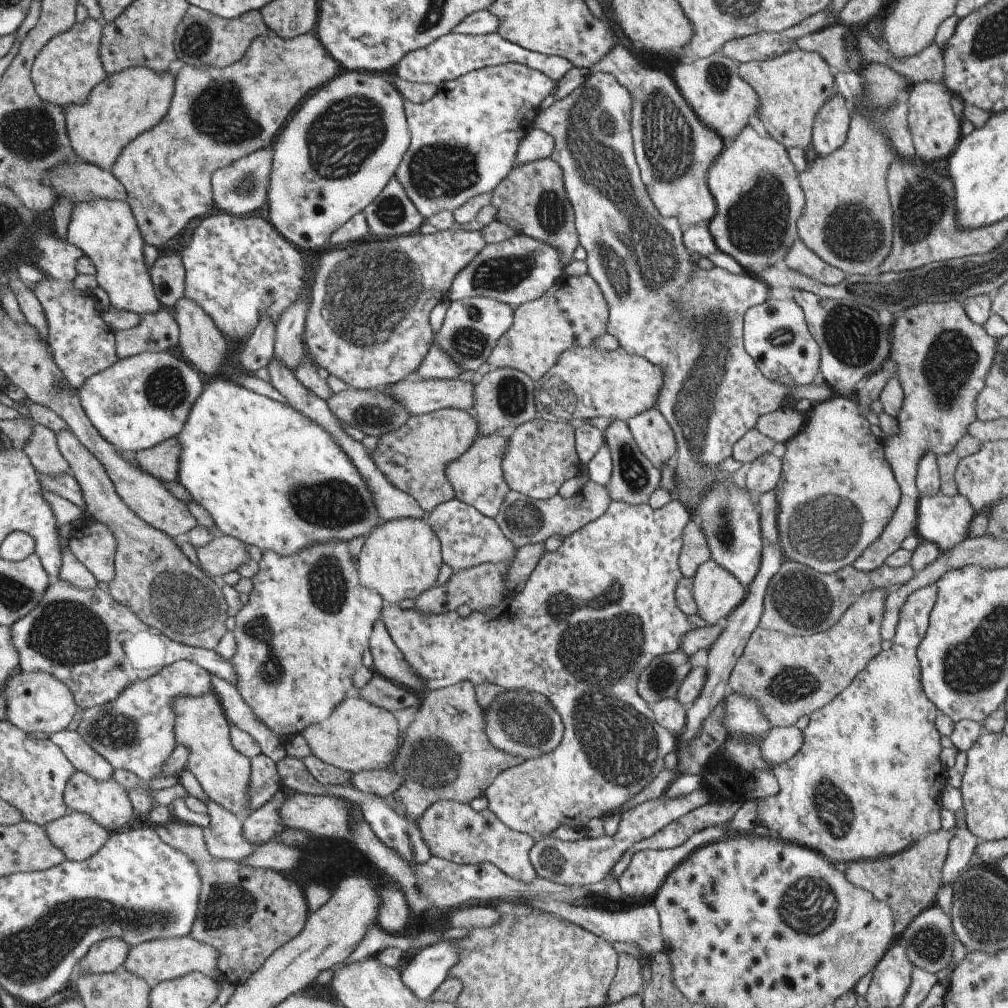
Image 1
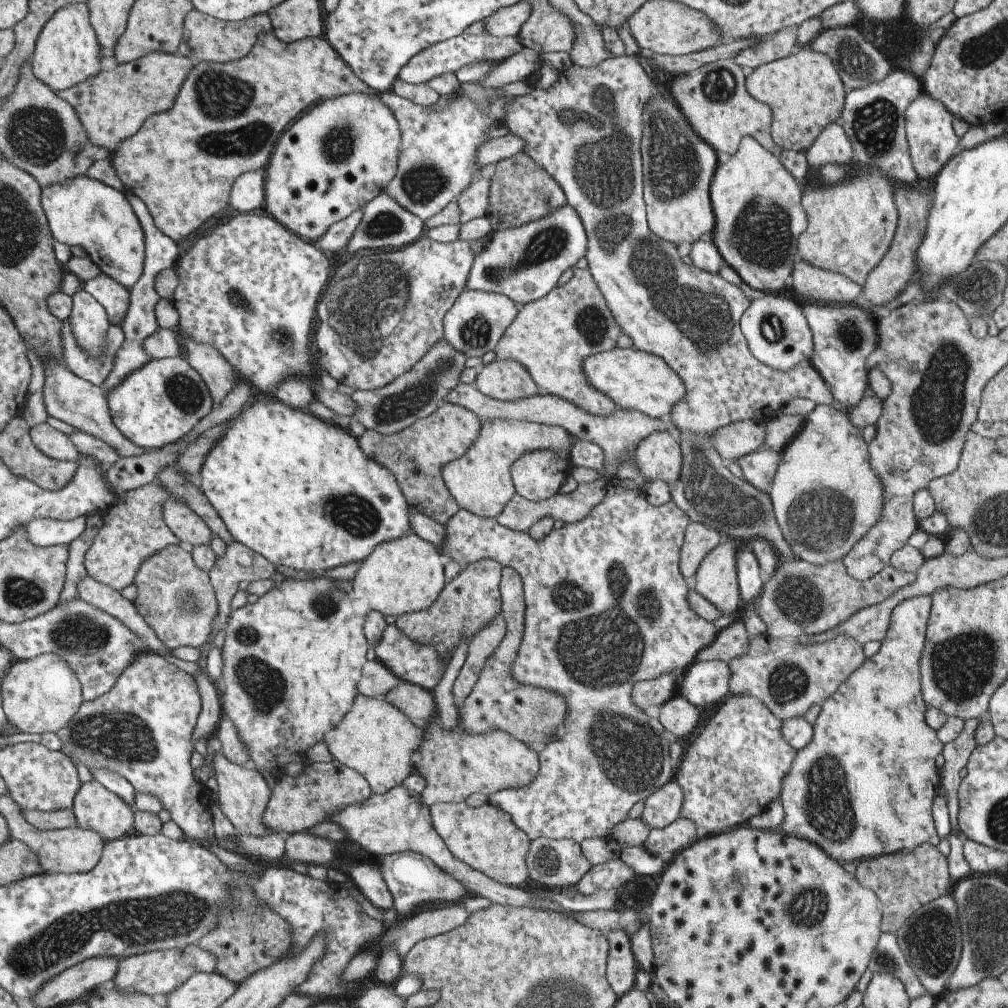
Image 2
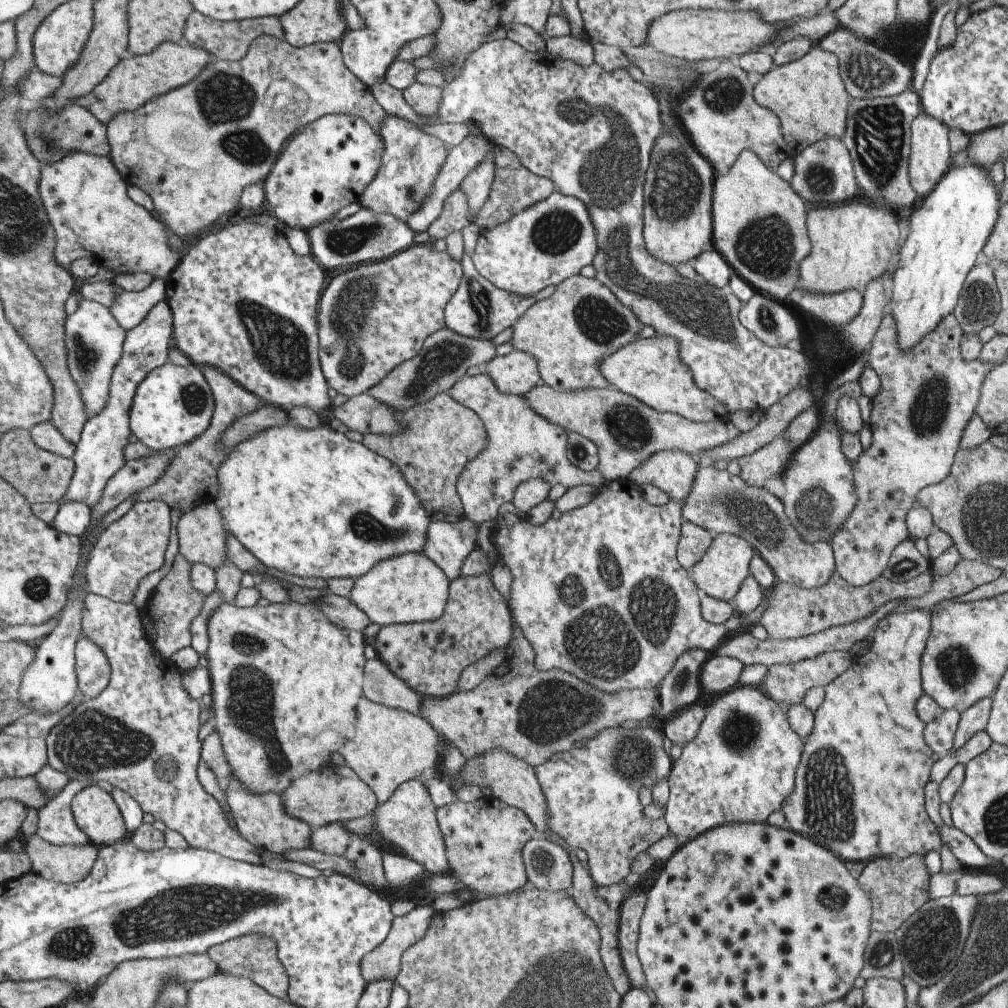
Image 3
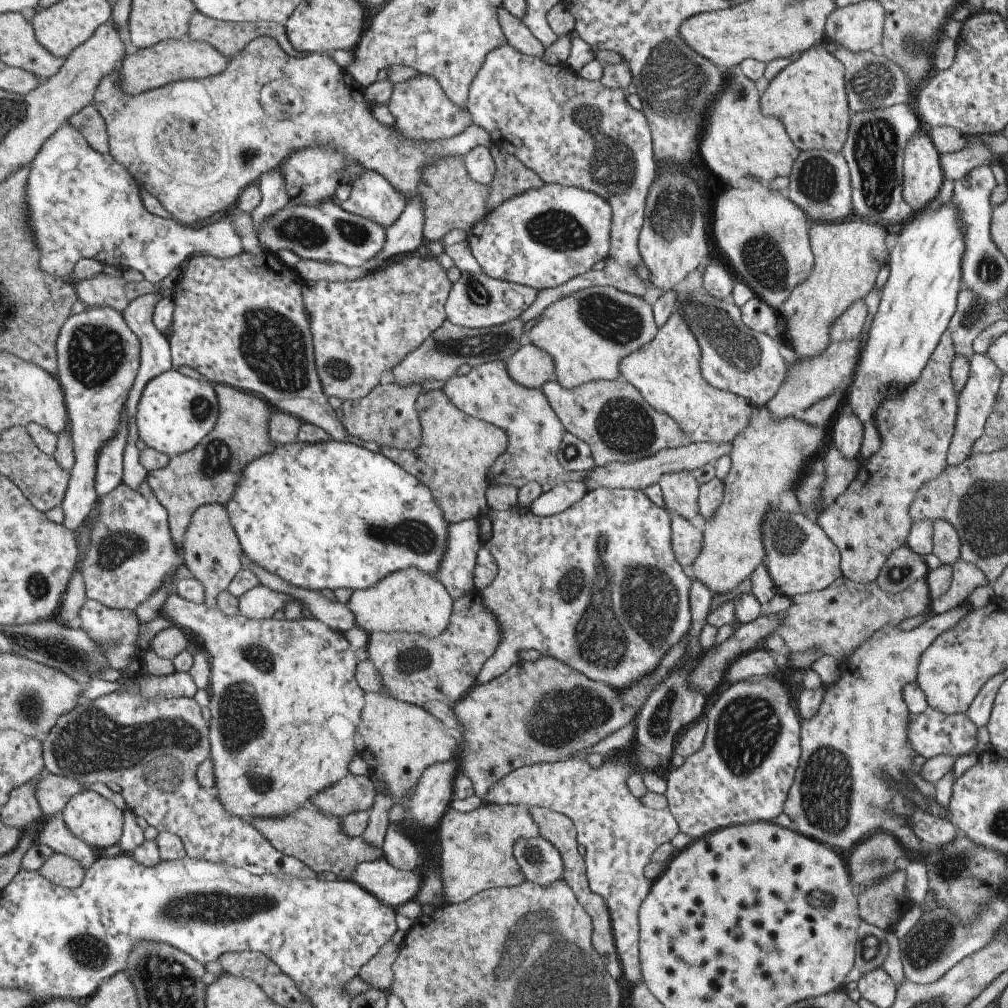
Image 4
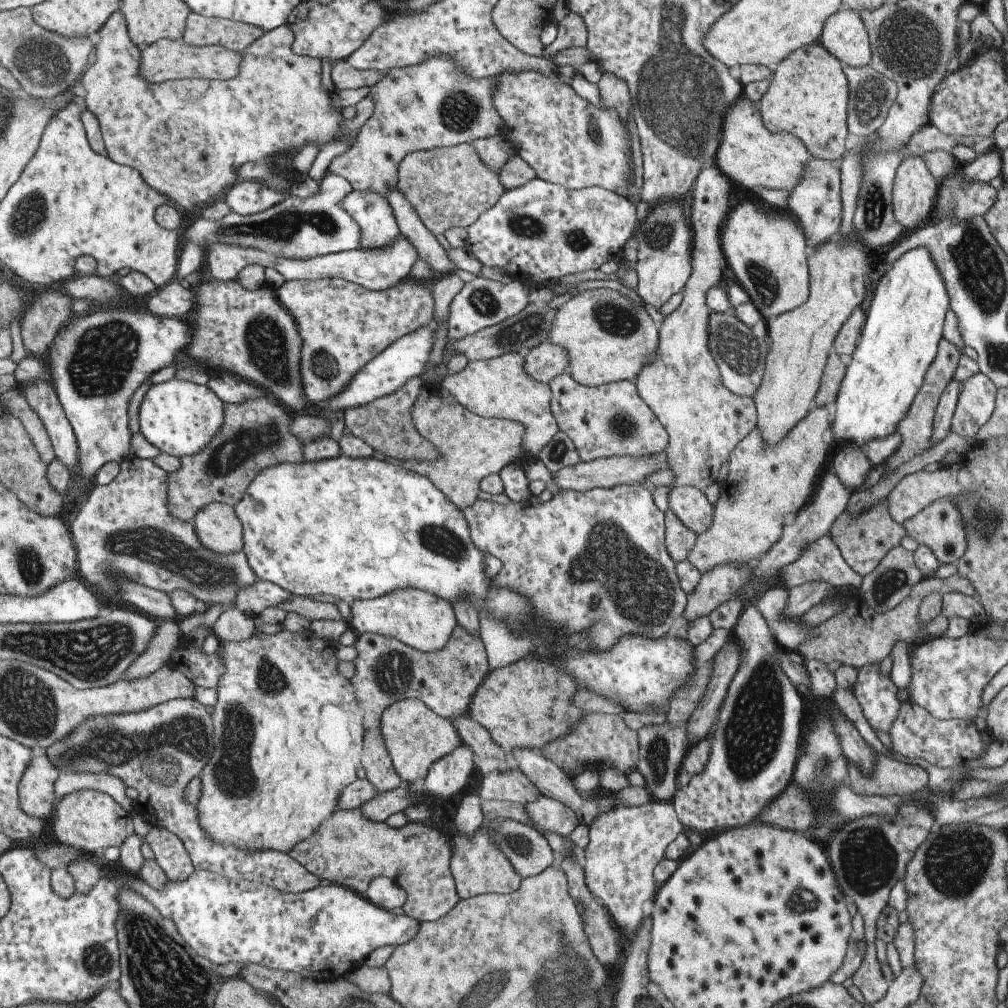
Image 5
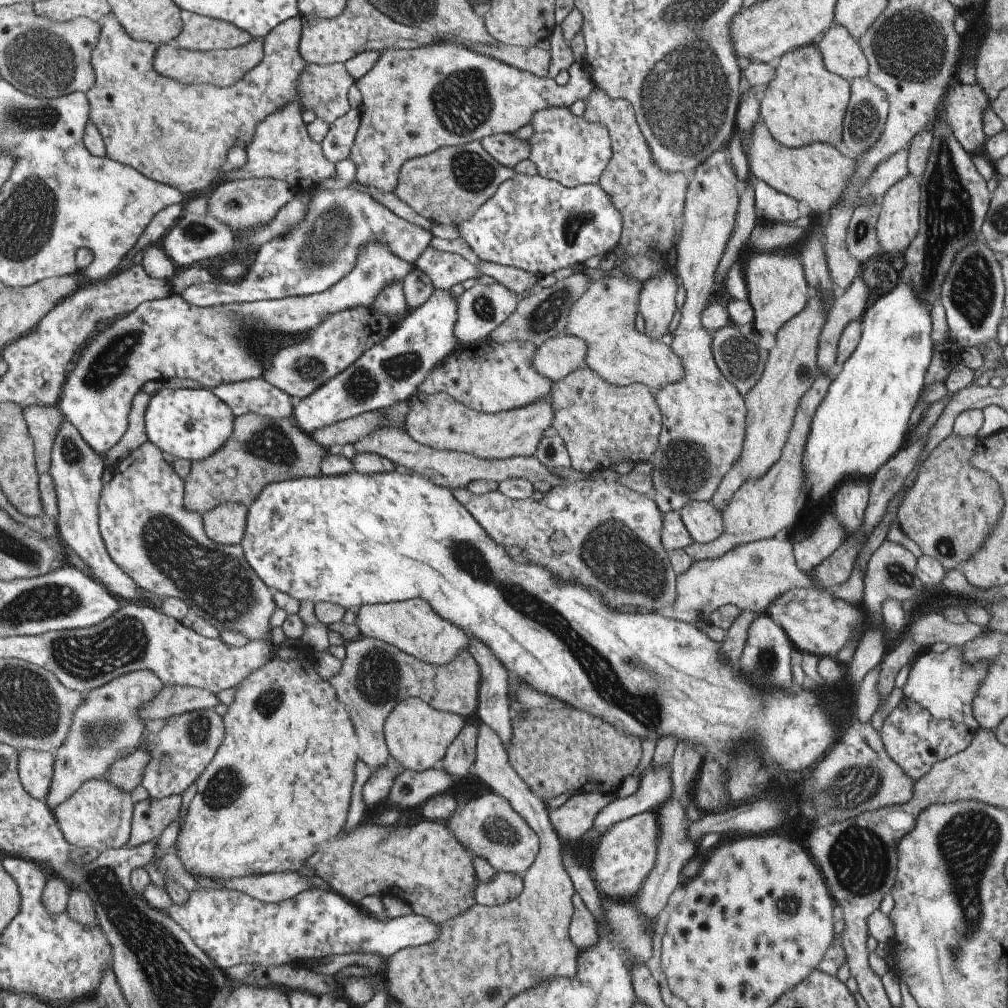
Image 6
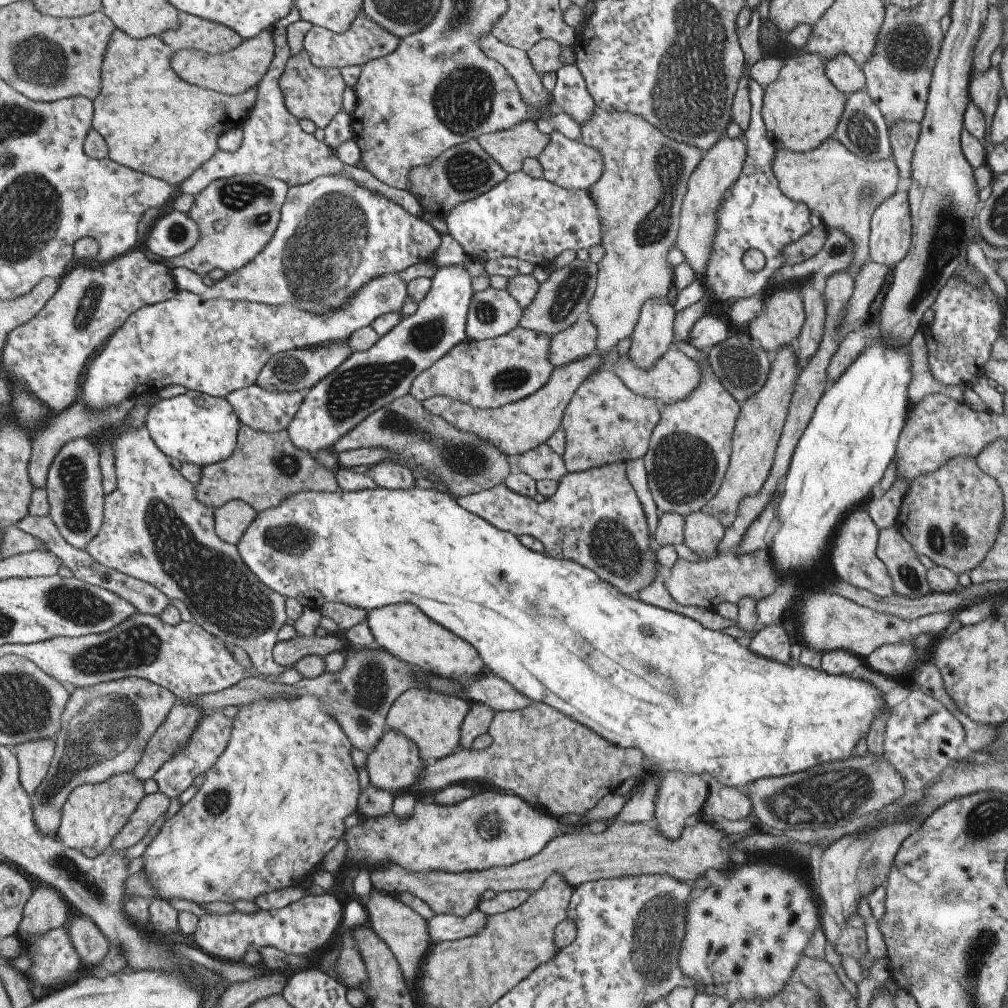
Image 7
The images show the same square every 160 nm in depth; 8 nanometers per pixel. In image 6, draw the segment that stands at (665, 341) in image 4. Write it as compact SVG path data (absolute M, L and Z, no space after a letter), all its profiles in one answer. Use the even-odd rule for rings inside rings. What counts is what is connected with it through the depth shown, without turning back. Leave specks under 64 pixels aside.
M719 150L700 162L689 175L684 194L682 220L675 246L675 272L678 282L685 291L685 300L680 308L680 318L673 334L671 350L681 359L684 375L676 383L667 383L654 394L661 412L661 430L658 446L653 451L651 480L655 490L654 500L661 516L669 511L678 511L692 501L709 502L725 473L733 467L740 455L746 408L743 397L737 389L720 373L711 352L712 334L705 331L700 323L701 311L712 300L714 272L731 236L738 207L739 180L733 166L727 163Z

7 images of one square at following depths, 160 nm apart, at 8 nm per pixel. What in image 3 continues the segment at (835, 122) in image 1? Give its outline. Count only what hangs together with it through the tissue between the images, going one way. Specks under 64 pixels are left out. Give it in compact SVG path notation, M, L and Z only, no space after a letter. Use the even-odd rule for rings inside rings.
M821 139L792 157L794 171L788 185L805 204L812 203L816 207L831 206L858 197L852 162L847 149L839 139Z

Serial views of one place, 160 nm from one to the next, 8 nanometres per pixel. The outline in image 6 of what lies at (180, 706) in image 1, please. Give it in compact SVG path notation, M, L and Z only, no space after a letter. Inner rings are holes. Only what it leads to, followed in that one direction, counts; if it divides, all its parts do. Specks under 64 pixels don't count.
M375 819L367 824L357 824L355 830L345 836L338 833L332 841L324 841L316 851L304 862L304 866L315 871L323 882L329 884L331 890L339 893L350 903L358 905L359 900L367 894L378 897L385 894L399 897L411 906L412 912L442 923L454 916L464 913L476 904L474 901L474 874L472 858L446 829L443 822L423 821L415 824L395 827L379 825Z

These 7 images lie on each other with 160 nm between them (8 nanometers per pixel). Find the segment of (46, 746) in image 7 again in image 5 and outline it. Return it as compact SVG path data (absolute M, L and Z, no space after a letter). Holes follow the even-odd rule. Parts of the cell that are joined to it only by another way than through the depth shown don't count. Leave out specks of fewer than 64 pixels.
M43 750L34 751L18 782L18 805L26 815L45 820L53 812L54 782L59 770Z

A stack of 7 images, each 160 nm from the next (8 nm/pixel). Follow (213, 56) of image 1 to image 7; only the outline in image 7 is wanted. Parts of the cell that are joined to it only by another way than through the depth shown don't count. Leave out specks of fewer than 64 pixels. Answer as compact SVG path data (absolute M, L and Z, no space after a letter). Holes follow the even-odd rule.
M178 11L178 27L164 30L159 38L173 51L196 50L219 54L235 48L242 38L230 28Z

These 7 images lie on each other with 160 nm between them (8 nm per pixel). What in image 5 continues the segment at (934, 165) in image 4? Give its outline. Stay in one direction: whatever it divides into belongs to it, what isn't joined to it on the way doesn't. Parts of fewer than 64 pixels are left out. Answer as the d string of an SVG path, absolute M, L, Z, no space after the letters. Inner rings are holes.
M917 155L905 157L898 164L894 174L890 203L894 221L902 227L904 235L927 223L937 185L937 180L929 174L921 157Z

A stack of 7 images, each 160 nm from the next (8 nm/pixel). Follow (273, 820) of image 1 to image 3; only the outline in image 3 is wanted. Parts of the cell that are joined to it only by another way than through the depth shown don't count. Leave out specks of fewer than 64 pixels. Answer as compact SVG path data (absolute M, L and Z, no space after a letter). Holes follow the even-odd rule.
M327 764L317 772L298 776L281 794L290 817L302 820L311 830L331 823L343 823L373 812L378 803L373 791L349 767Z

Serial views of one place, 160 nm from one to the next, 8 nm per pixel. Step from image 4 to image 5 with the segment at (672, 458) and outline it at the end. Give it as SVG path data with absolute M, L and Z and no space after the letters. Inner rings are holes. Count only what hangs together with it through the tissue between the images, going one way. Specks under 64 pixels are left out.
M663 452L648 456L618 456L605 457L587 462L579 462L570 467L563 467L551 473L554 484L566 491L586 491L592 488L609 488L615 485L637 485L649 474L656 470L666 468L666 458Z

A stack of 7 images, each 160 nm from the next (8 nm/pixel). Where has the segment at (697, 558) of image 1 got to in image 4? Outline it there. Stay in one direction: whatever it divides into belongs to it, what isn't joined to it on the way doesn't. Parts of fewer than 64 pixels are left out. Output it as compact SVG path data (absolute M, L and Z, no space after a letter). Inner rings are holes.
M669 512L668 515L673 556L681 566L689 566L700 551L702 534L677 513Z

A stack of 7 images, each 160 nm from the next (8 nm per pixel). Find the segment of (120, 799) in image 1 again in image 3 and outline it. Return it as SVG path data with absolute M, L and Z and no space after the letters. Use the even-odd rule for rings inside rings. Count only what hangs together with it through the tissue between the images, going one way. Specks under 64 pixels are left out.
M97 785L79 790L70 807L77 828L97 848L128 837L117 805L111 795Z

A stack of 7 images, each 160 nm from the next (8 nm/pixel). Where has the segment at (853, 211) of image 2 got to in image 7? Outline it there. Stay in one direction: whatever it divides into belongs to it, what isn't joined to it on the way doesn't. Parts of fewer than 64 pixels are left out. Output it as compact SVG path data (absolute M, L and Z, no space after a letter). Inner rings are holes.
M792 345L781 347L775 352L774 359L770 362L763 386L739 406L730 440L730 455L726 471L715 496L708 500L701 510L715 517L724 529L731 526L740 500L747 495L757 494L769 474L799 370L801 367L796 366Z

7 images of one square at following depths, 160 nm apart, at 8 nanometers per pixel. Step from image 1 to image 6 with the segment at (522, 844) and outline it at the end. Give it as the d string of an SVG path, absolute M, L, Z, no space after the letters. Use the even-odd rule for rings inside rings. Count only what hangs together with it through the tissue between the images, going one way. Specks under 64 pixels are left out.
M573 794L559 808L548 812L550 825L561 842L579 843L581 836L593 828L595 815L613 799L617 799L616 794ZM498 871L489 883L474 881L474 901L484 907L499 906L513 900L522 891L523 876L509 871Z

